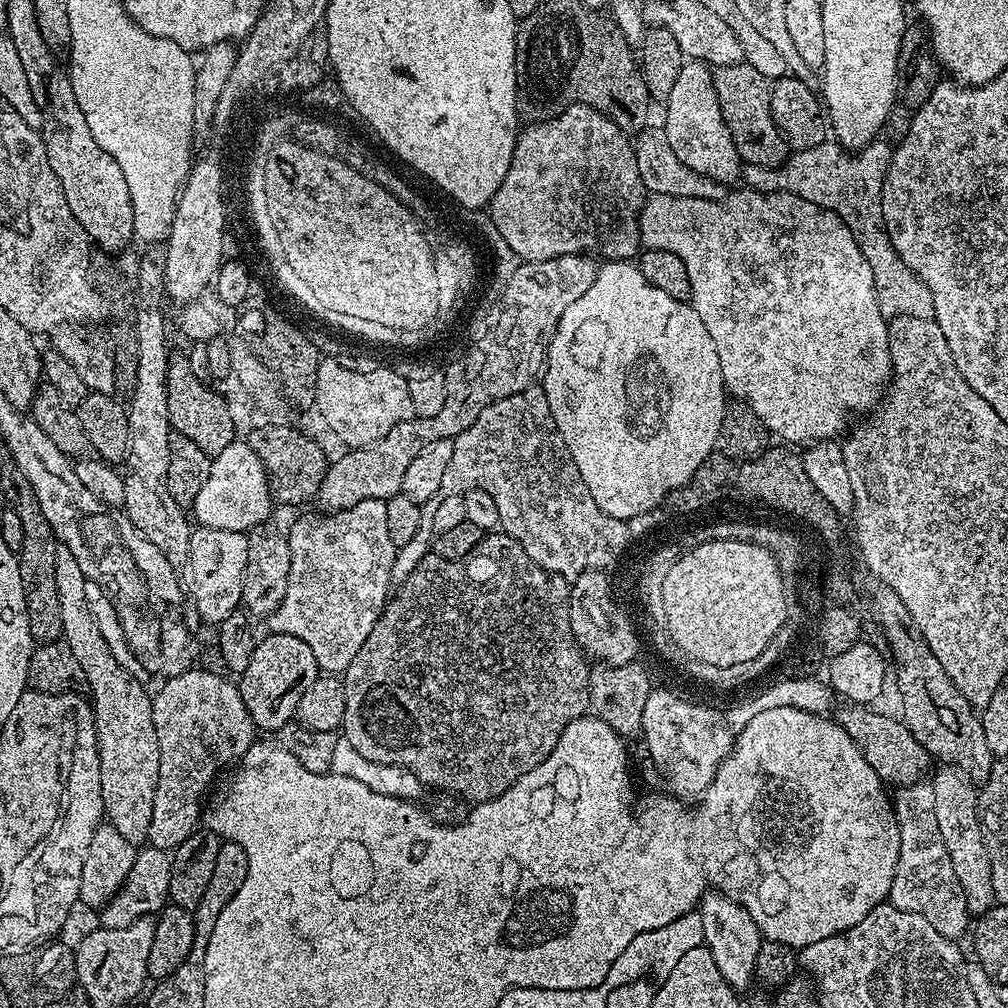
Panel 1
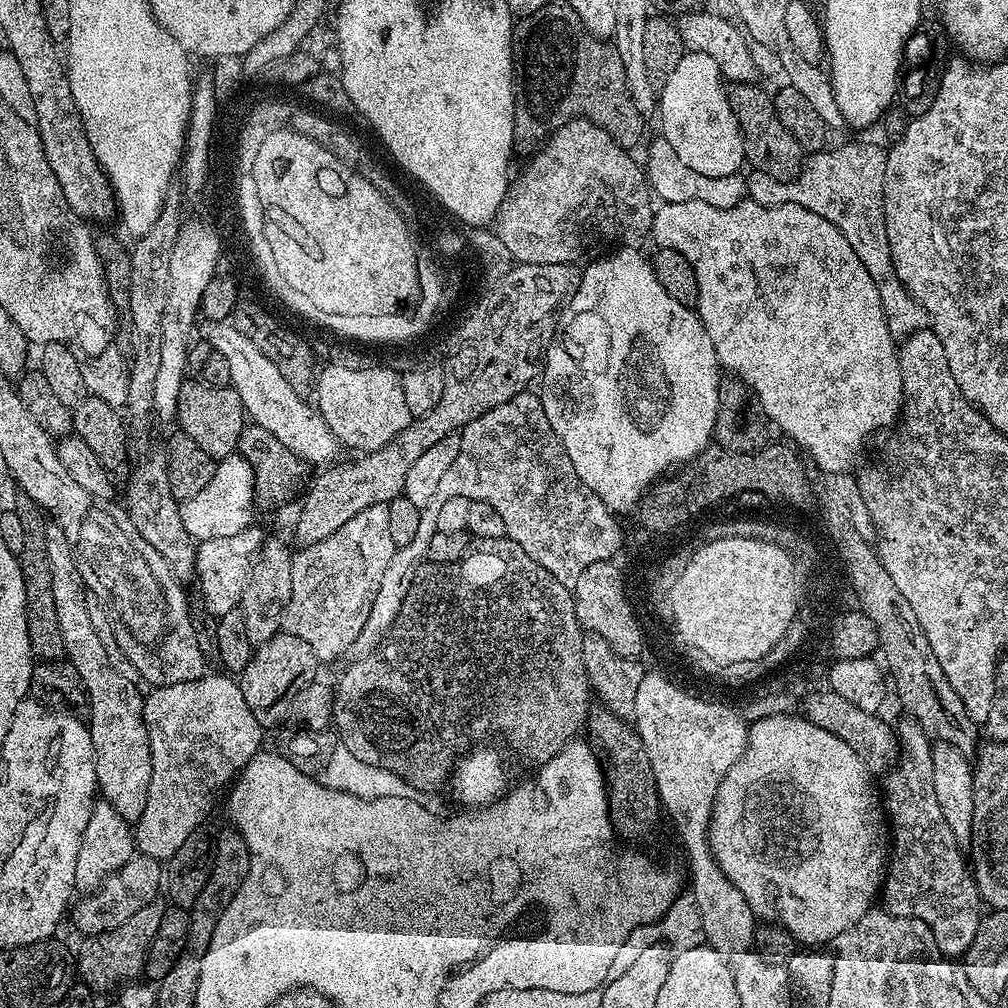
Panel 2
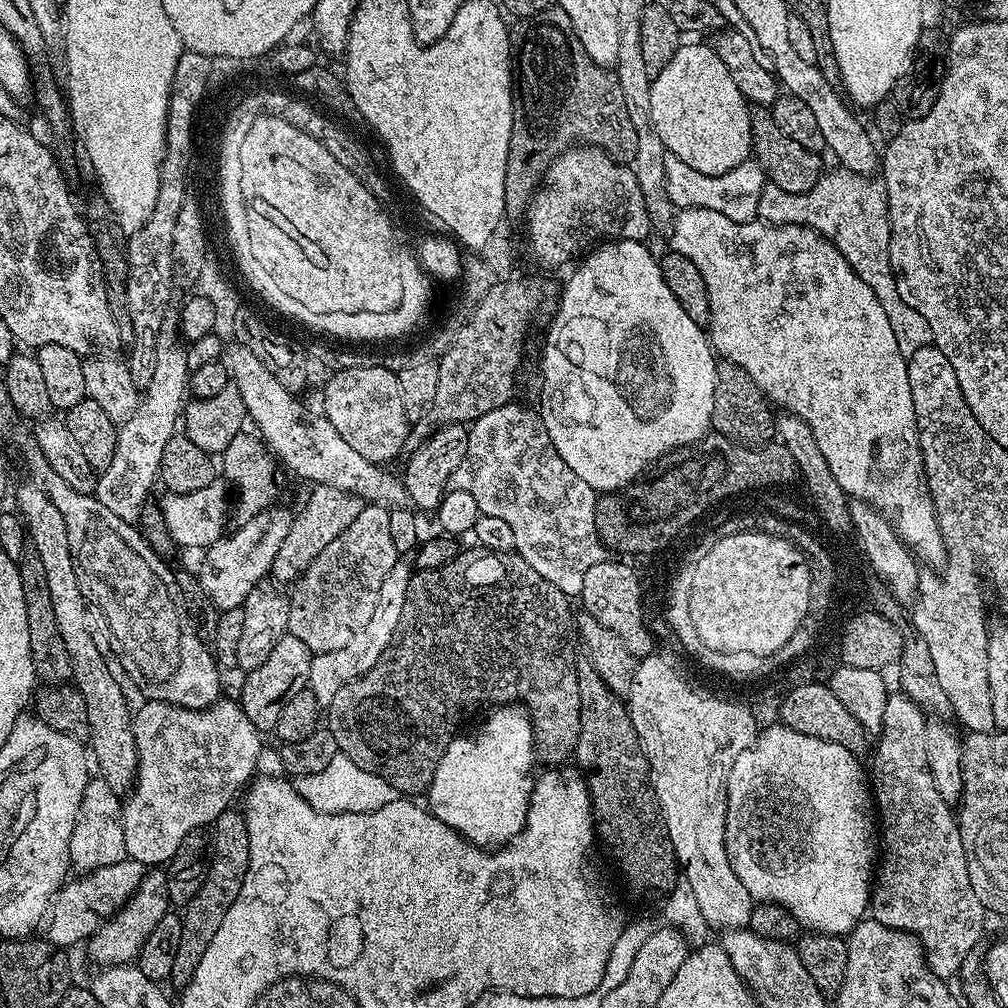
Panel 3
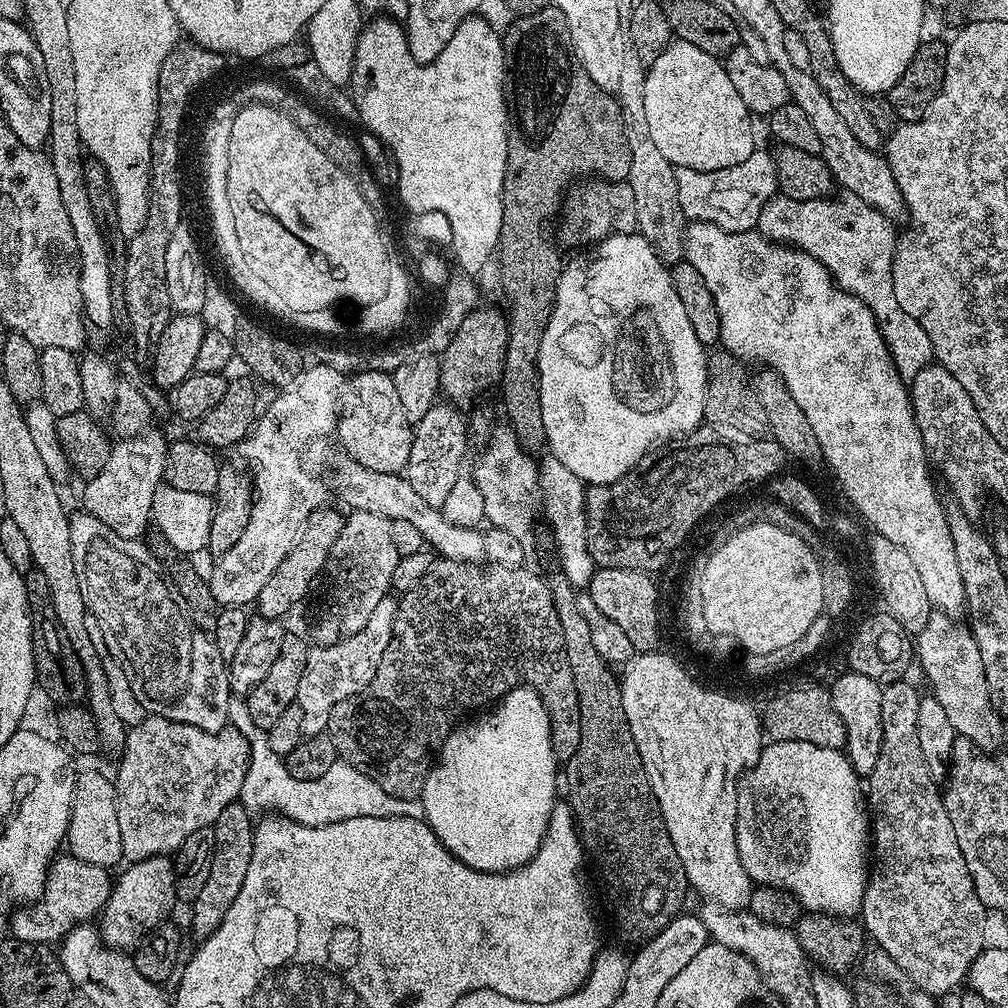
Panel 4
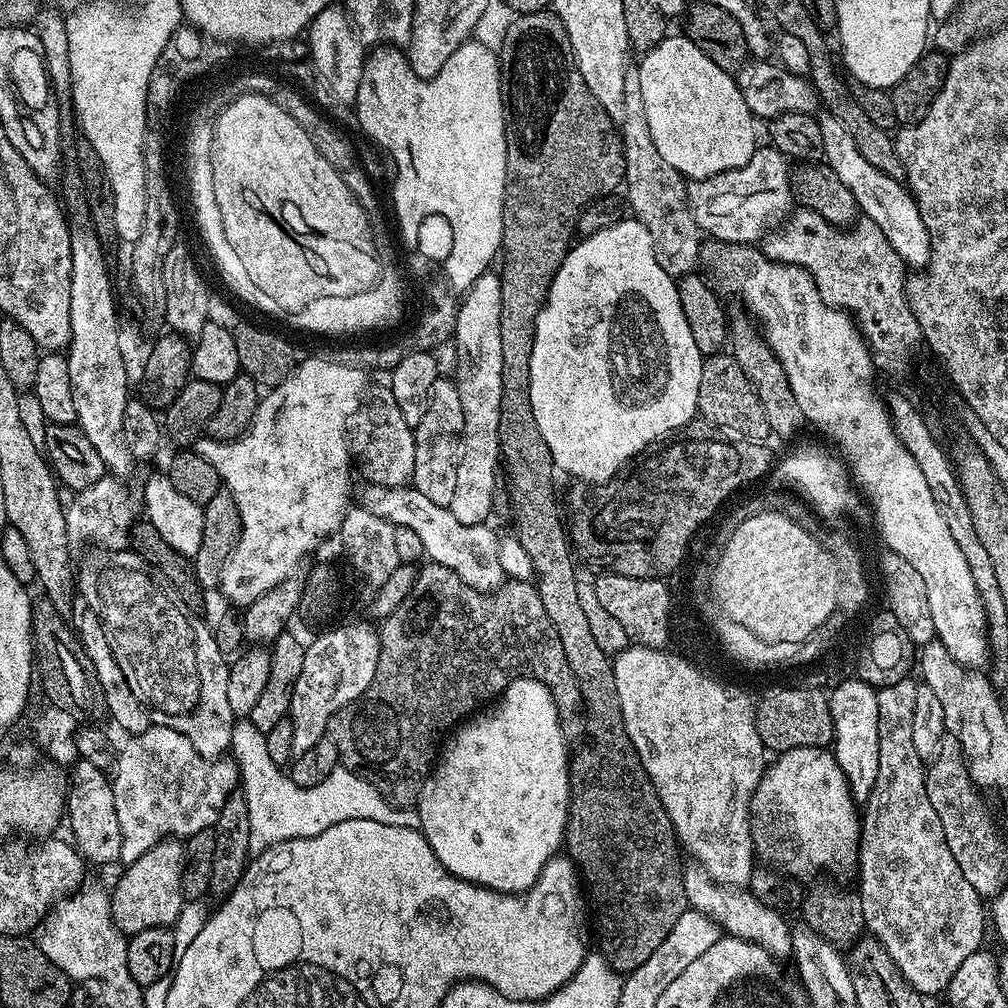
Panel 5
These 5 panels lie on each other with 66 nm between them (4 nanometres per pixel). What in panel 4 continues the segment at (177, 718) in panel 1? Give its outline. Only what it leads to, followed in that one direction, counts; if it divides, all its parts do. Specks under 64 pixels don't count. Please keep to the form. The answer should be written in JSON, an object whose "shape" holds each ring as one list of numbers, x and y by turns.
{"shape":[[151,714,127,731,120,754,122,760,114,775,115,805,127,863,171,855,194,831,211,827,222,810,239,799,246,770,249,769,249,742,238,729,225,726,222,731,208,732,189,723,178,723,165,716]]}

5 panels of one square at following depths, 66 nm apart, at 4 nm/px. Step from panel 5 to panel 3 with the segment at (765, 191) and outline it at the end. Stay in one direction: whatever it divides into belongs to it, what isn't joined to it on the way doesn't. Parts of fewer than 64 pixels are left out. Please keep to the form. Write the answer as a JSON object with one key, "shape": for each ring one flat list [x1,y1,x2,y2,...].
{"shape":[[668,154,664,157,664,169,666,170,666,194,670,198,673,209,718,210,718,214,726,214,726,218,734,222,757,219,758,198,762,198,766,173,755,159,744,160,738,166,734,166,734,170,726,170,726,174,711,176,702,174,702,170,694,170,694,166,686,166,682,158]]}

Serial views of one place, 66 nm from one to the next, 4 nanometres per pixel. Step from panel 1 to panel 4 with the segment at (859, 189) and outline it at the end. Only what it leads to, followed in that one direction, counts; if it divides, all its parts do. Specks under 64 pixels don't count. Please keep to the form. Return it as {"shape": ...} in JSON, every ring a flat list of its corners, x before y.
{"shape":[[845,191,840,195,842,196,836,194,823,200,799,200,783,194,771,196,766,202,766,206,762,206,762,214,758,214,756,228,760,235,768,240,787,242,791,247,800,248,806,254,818,258,818,262,822,262,826,266,826,270,832,273,833,280,845,292,866,302,866,306,878,322,882,338,888,344,888,353,895,360,900,376,906,382,911,382,914,374,918,374,918,370,933,363,934,357,926,330,922,330,919,322,910,318,910,314,906,314,906,310,902,310,902,306,898,306,898,298,894,298,892,255,896,253,897,229,892,229,895,228,893,221,889,220,887,216,883,216,878,210,874,210,853,192]]}

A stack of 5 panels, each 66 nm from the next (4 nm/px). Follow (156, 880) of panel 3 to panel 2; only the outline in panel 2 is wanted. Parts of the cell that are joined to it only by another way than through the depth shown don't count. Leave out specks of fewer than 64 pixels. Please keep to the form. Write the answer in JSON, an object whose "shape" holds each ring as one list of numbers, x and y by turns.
{"shape":[[163,903,147,904,142,906,142,910,138,910,138,914,126,918,122,926,114,926,114,930,106,930,97,936,87,937,80,948,80,956,78,952,74,960,79,979,100,994,107,988,116,990,135,981,144,971,144,959,150,950,150,942,154,942,154,934,162,922,164,910]]}

